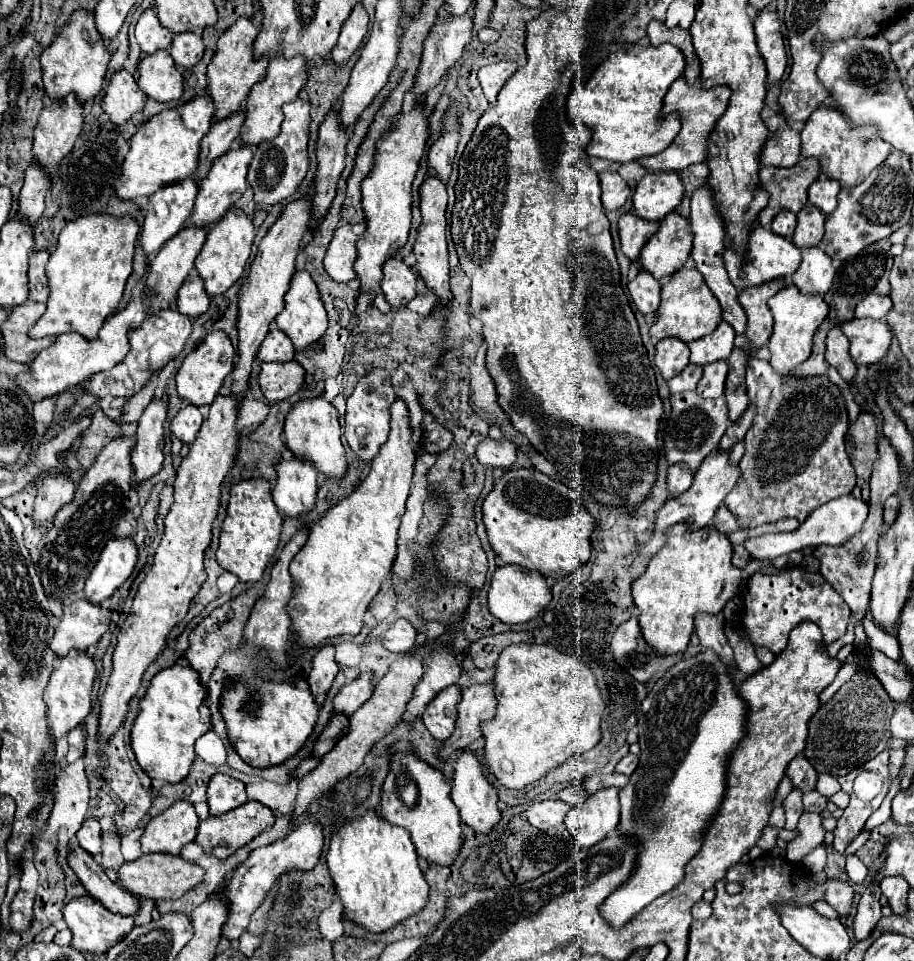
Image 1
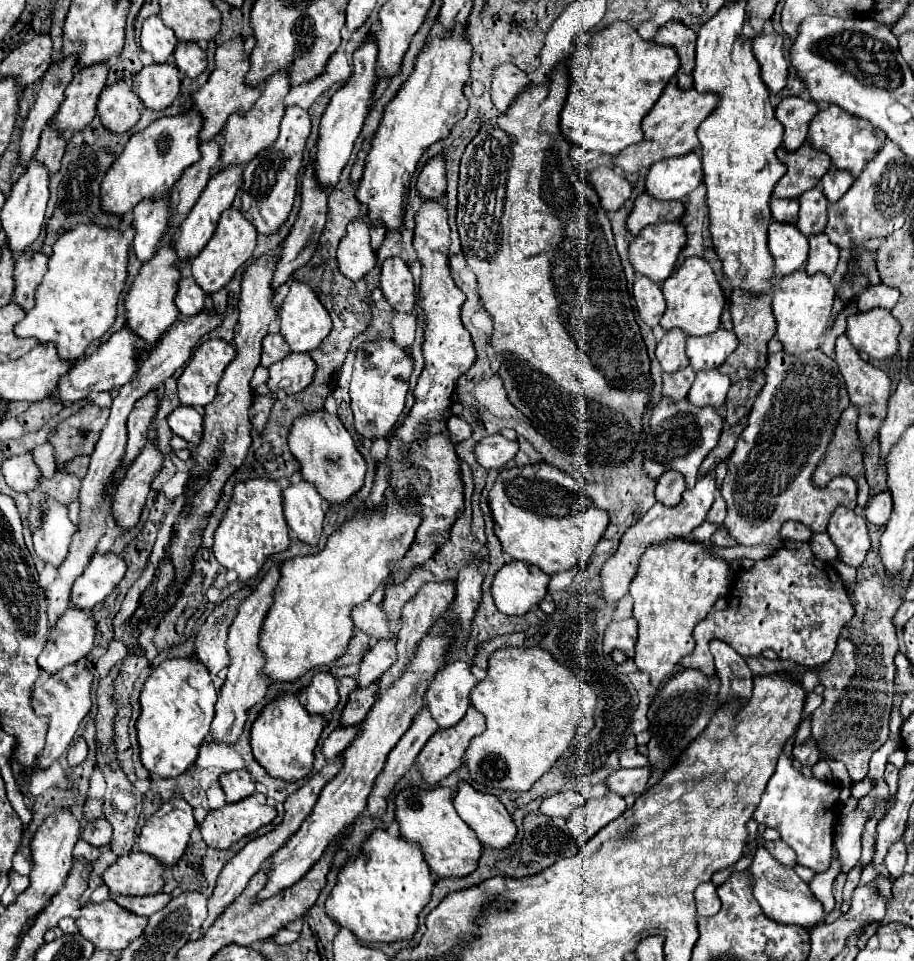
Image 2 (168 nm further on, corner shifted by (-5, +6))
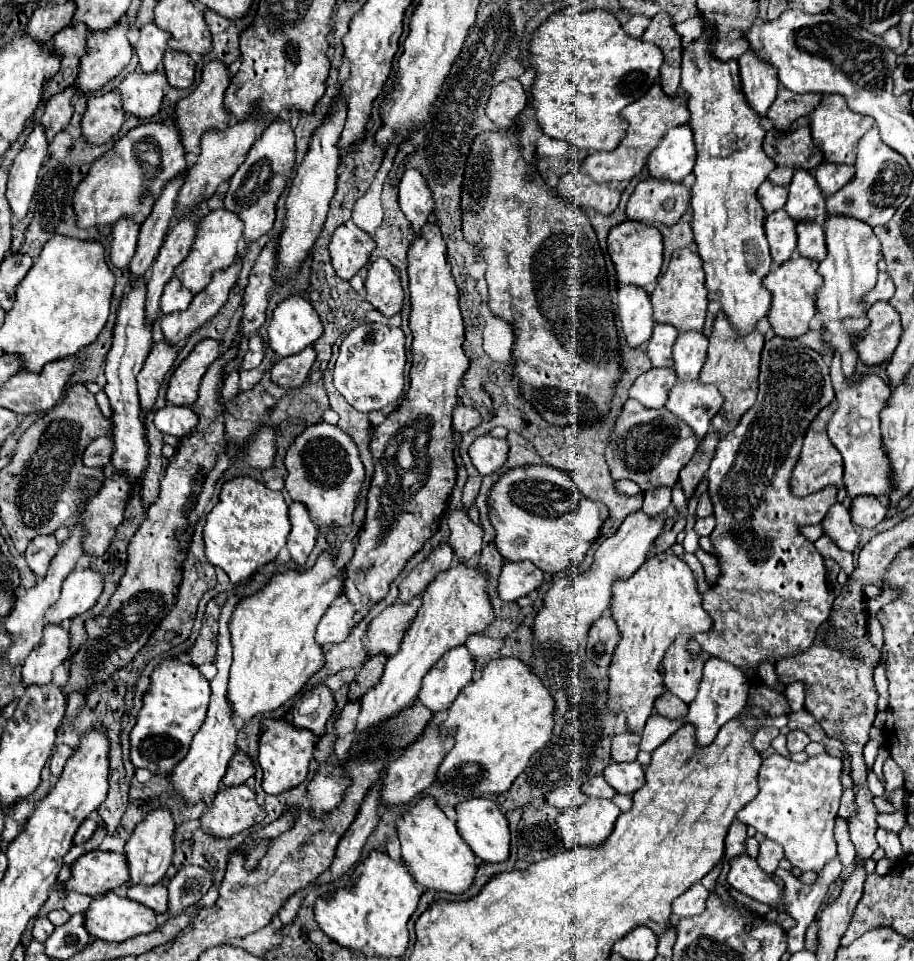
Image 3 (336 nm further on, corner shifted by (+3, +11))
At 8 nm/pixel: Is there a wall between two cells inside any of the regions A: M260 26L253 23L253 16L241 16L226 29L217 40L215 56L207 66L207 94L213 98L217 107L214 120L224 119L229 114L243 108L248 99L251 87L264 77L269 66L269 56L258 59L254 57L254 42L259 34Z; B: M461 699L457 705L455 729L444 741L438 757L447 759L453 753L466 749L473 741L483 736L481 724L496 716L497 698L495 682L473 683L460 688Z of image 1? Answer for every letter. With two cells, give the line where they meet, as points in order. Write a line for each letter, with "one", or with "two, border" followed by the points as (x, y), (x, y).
A: one
B: one

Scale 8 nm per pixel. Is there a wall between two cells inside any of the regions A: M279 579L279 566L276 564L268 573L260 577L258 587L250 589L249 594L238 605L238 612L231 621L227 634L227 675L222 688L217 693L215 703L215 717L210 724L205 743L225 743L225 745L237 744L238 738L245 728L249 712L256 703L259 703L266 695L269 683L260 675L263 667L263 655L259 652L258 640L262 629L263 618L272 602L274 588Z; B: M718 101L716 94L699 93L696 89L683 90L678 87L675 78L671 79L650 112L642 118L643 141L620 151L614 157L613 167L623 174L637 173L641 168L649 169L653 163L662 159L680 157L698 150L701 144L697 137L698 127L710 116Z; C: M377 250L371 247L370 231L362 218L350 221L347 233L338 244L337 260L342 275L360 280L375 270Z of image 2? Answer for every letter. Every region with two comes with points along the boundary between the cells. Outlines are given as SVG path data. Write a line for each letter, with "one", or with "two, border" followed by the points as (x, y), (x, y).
A: one
B: one
C: one

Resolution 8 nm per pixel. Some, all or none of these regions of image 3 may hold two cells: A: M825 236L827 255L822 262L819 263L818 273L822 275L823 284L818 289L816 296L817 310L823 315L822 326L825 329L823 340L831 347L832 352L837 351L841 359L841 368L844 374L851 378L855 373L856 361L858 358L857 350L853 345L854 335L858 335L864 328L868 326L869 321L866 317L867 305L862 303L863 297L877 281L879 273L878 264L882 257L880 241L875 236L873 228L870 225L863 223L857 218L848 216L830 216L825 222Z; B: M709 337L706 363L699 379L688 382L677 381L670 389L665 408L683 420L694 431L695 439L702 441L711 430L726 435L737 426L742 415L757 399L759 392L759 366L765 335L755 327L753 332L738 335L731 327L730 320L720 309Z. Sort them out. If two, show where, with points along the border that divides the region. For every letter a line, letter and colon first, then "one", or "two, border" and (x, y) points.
A: one
B: two, border (698, 379), (711, 382), (723, 399), (711, 418), (712, 429)

